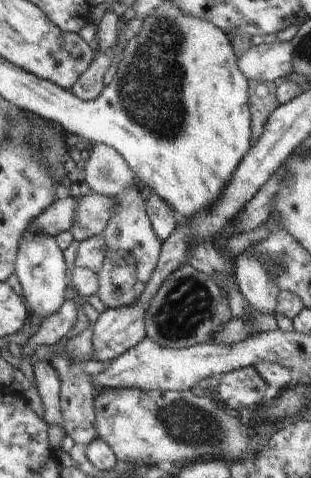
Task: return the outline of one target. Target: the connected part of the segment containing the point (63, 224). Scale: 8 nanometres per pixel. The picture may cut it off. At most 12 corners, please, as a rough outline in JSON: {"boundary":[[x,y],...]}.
{"boundary":[[57,199],[32,225],[56,237],[75,225],[76,201]]}

